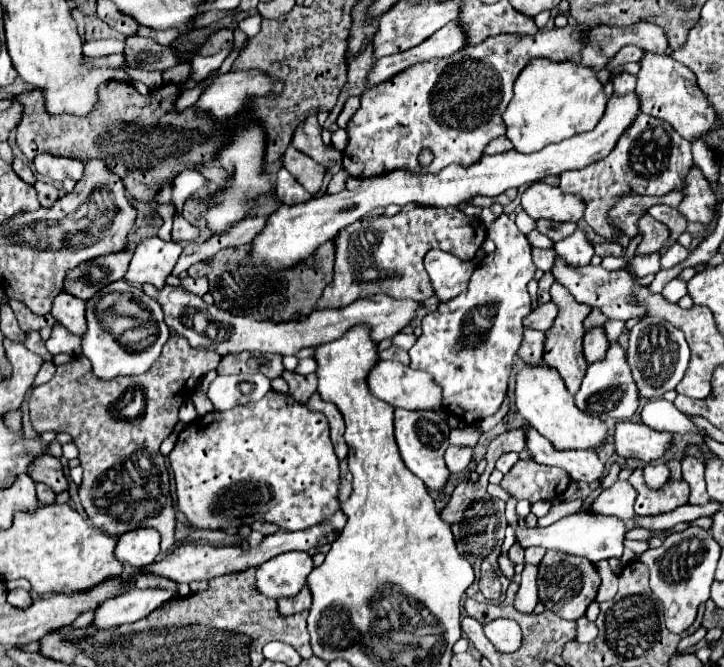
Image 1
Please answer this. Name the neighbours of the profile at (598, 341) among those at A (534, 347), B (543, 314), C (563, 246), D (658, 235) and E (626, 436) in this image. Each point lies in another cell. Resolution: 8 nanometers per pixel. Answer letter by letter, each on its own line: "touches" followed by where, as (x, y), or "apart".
A: apart
B: apart
C: apart
D: apart
E: apart

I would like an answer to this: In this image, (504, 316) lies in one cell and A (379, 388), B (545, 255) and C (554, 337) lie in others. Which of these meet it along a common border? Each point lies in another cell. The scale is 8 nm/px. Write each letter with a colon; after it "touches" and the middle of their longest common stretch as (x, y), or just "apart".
A: touches (432, 380)
B: touches (532, 258)
C: apart

